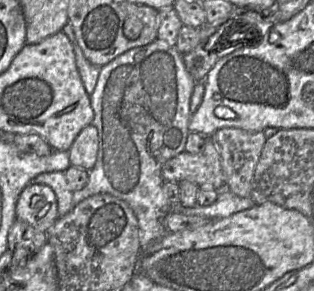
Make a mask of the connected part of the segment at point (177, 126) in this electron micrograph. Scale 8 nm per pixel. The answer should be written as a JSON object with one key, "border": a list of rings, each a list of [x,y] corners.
{"border":[[[66,24],[62,28],[62,32],[68,36],[73,45],[79,74],[87,93],[90,95],[90,103],[94,111],[92,124],[98,130],[99,146],[96,163],[89,171],[88,182],[82,190],[72,191],[68,186],[65,172],[61,171],[41,173],[31,182],[48,185],[52,188],[57,198],[58,217],[65,216],[78,203],[92,195],[111,194],[125,201],[135,213],[139,225],[139,242],[142,254],[146,247],[151,246],[152,243],[168,233],[163,219],[170,211],[218,219],[229,217],[255,205],[251,197],[240,197],[227,189],[219,190],[216,201],[209,206],[196,205],[187,208],[180,203],[171,204],[169,202],[164,191],[165,180],[161,170],[166,161],[185,150],[186,139],[190,132],[188,128],[191,118],[190,100],[196,84],[185,67],[183,55],[175,46],[157,38],[150,44],[129,49],[102,67],[92,64],[86,59],[76,41],[71,24]]]}

